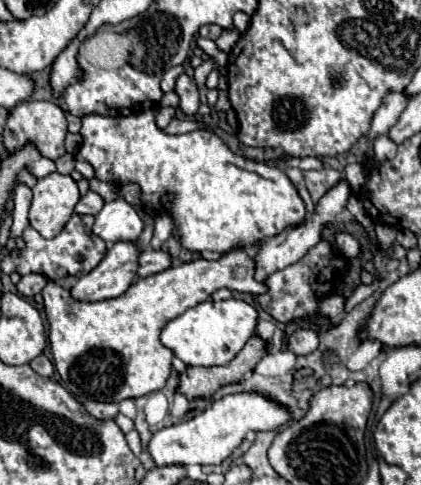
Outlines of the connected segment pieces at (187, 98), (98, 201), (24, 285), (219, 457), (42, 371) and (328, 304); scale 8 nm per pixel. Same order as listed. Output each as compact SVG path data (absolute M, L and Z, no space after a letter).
M183 73L183 75L177 79L177 83L175 83L175 93L177 93L179 99L181 99L179 107L183 109L183 113L195 115L197 109L199 109L199 91L197 91L195 81L191 81L191 79Z
M89 191L89 193L87 193L85 197L81 197L81 201L77 203L75 213L79 213L79 215L97 215L97 213L101 211L101 205L103 205L103 203L105 203L105 201L101 199L101 195Z
M29 273L25 277L21 277L19 285L17 285L17 291L25 297L33 297L37 293L41 293L41 289L47 285L47 277L45 275L39 275L39 273Z
M259 393L227 395L227 397L221 397L219 401L215 401L211 407L207 407L203 413L195 415L193 419L159 429L151 437L147 451L149 451L155 467L219 465L233 453L233 449L239 447L239 443L245 439L247 431L271 431L271 429L281 427L289 419L291 419L291 415L287 409L265 399Z
M39 355L31 361L31 367L39 373L39 375L45 375L45 377L51 377L53 375L53 365L51 361L45 357L45 355Z
M327 295L319 301L319 313L323 313L325 317L335 317L343 311L343 303L345 299L341 295Z

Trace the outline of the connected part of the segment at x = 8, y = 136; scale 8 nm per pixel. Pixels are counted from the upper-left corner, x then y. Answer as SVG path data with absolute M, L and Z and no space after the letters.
M23 101L15 105L9 111L5 129L3 129L3 145L9 153L15 153L17 149L23 149L29 141L37 147L41 157L47 157L51 161L57 161L61 155L65 155L65 135L67 135L67 121L65 113L57 103L51 101Z

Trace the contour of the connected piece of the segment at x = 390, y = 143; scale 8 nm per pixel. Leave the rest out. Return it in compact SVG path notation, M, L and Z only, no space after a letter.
M379 135L373 143L373 151L375 151L375 159L377 161L387 161L387 159L393 159L395 153L397 153L397 143L387 137L387 135Z

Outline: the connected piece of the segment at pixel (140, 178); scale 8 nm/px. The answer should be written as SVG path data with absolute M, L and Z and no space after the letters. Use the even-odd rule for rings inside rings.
M155 109L129 115L129 117L105 117L105 115L87 115L83 117L83 145L75 153L77 159L85 159L93 165L99 181L123 183L133 181L143 191L143 203L151 209L165 209L173 215L179 239L185 249L201 251L219 251L229 253L233 249L243 249L257 245L263 239L275 237L281 229L289 225L299 225L305 221L305 203L297 193L291 179L279 167L267 167L265 163L249 161L233 151L215 135L205 129L197 129L185 135L167 135L155 125ZM173 193L175 201L163 205L161 195Z

